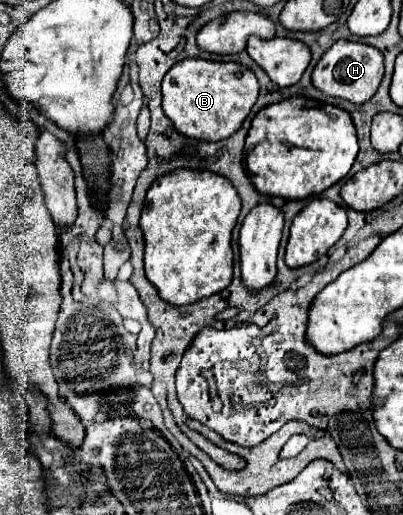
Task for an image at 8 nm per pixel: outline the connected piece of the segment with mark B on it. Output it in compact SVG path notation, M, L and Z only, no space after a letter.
M185 59L163 79L163 111L179 135L199 141L221 141L239 131L257 101L257 93L255 75L239 63Z

